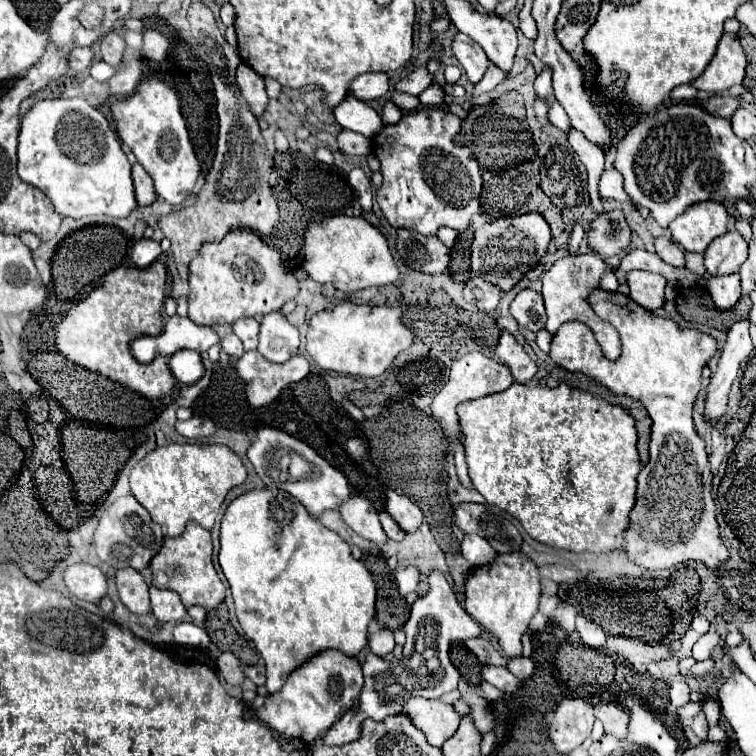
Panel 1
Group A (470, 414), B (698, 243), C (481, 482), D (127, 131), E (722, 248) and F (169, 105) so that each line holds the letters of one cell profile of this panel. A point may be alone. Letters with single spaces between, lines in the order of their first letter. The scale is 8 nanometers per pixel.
A C
B
D F
E

